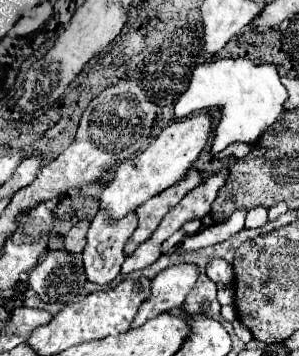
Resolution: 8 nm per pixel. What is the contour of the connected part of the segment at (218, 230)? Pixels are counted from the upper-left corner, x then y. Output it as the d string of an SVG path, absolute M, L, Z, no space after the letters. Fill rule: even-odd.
M237 209L227 221L217 223L217 225L211 225L211 227L205 227L205 229L189 235L189 237L183 241L183 249L185 249L185 251L191 251L191 249L215 245L215 243L219 243L219 241L229 239L231 235L235 235L237 231L243 229L245 217L247 217L247 209Z

